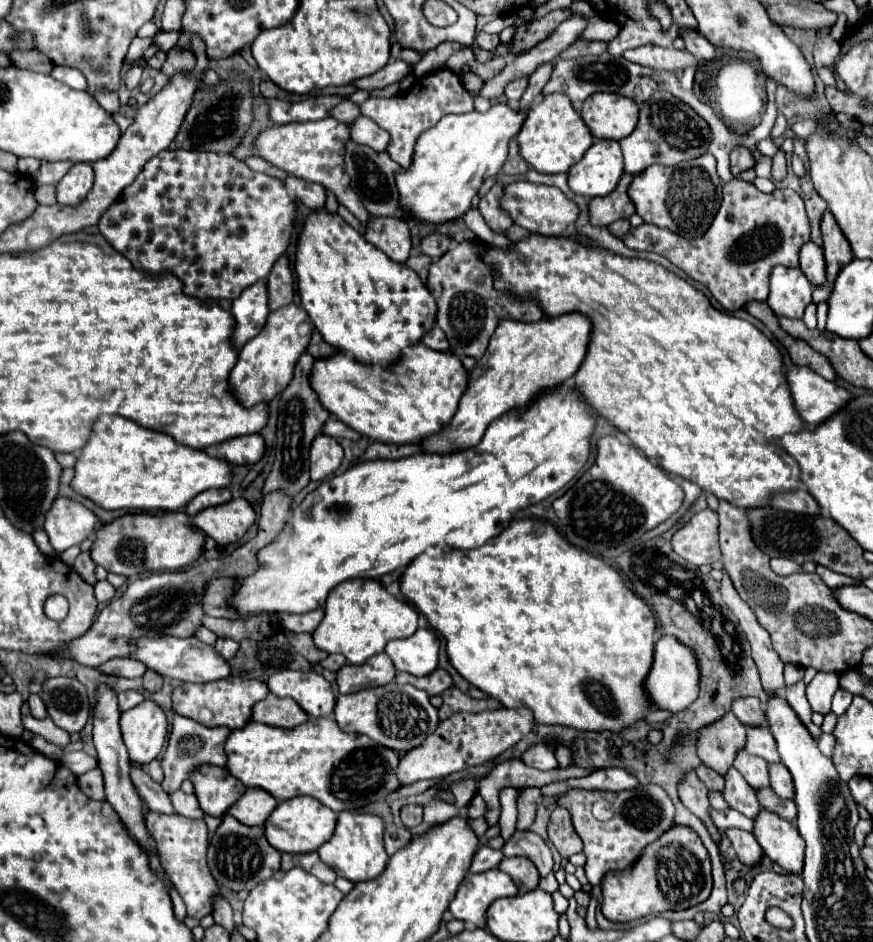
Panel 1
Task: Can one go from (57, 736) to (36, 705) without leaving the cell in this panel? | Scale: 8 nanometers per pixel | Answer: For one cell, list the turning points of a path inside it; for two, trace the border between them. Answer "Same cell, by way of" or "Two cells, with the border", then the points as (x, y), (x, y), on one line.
Two cells, with the border (26, 701), (28, 703), (31, 715), (33, 715), (33, 717), (39, 718), (40, 720), (48, 718)

